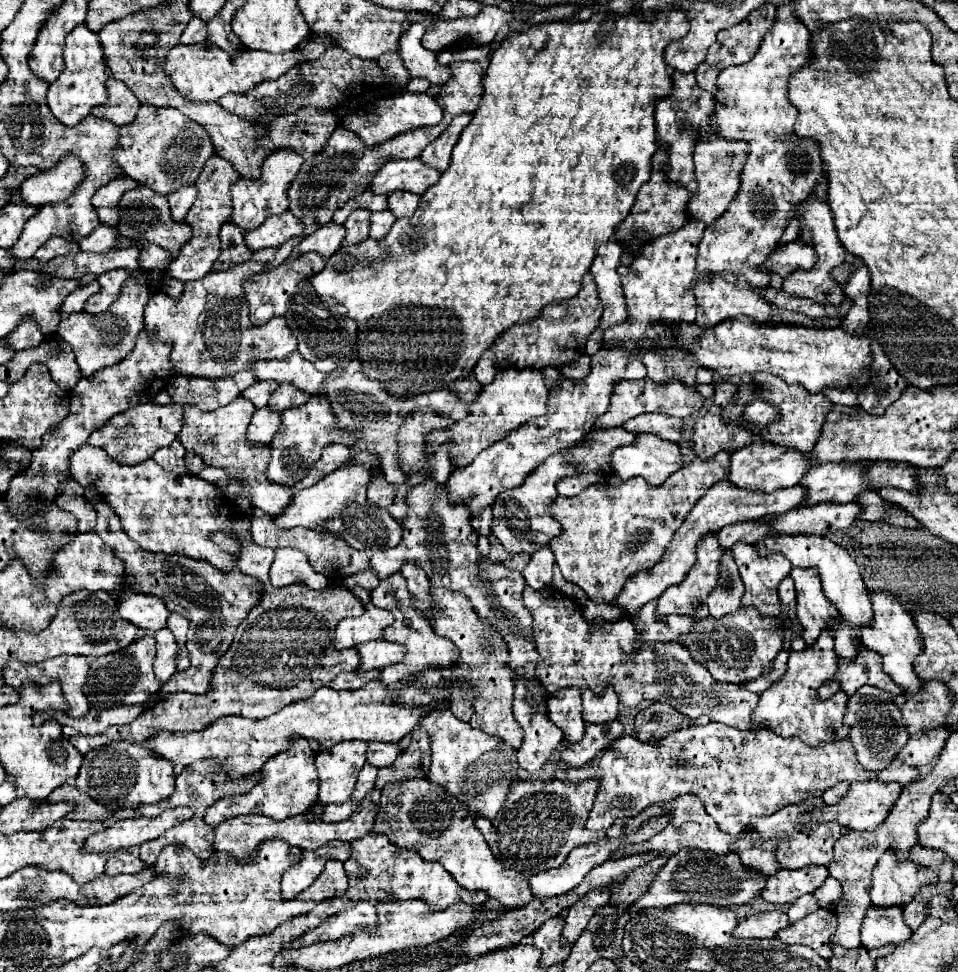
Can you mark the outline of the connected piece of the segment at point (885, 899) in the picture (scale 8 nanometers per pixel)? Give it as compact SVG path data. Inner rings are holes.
M886 850L872 870L870 896L874 906L906 906L924 884L936 884L934 870L918 866L912 860L900 862L896 852Z

